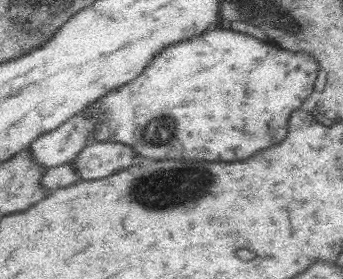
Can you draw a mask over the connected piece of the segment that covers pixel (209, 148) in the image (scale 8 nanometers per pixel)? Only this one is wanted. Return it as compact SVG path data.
M218 26L205 31L198 39L162 50L136 79L112 90L81 111L80 114L99 121L91 141L123 143L143 159L202 161L242 161L262 149L278 145L288 133L290 115L300 109L314 91L318 63L314 57L290 53L266 45L252 35L228 29Z

